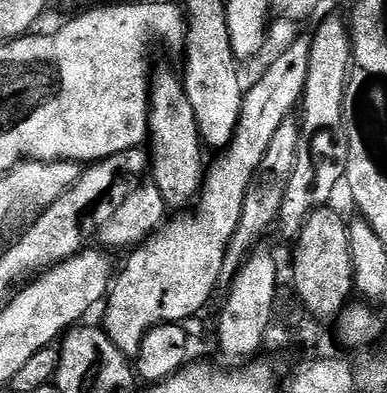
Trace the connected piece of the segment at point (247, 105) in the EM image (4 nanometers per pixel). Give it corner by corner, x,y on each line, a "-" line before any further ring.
297,42
286,46
258,83
245,92
233,139
214,163
212,160
192,210
174,214
174,219
172,216
162,223
144,243
128,252
129,260
122,271
120,268
103,303
105,336
126,357
137,356
143,337
151,329
164,323
184,324
212,301
249,186
263,165
263,157
267,157
267,149
271,149
271,141
275,141
275,133
279,133
279,125
294,114
293,106
298,106
305,94
309,43

